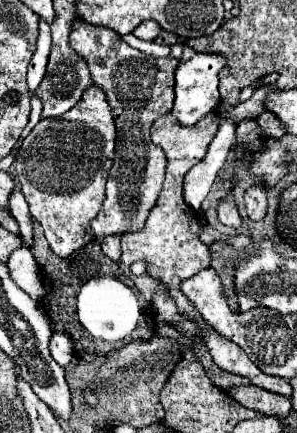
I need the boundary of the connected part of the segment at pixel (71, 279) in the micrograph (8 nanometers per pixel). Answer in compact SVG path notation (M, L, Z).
M32 220L32 226L34 226L32 254L34 254L34 258L36 258L36 262L38 262L40 270L42 270L42 280L44 280L44 286L46 286L46 296L42 298L40 304L42 304L44 312L50 318L52 330L54 330L54 322L56 322L56 326L60 324L62 330L54 330L54 332L64 332L64 334L68 334L72 338L72 330L68 330L64 326L68 326L68 324L76 326L78 322L80 323L80 318L78 318L77 294L78 290L80 290L80 284L84 284L84 280L90 280L92 276L112 276L112 274L116 274L114 272L114 262L108 260L108 256L104 256L104 252L100 250L100 242L96 242L96 240L92 240L84 248L76 250L72 256L60 258L60 256L56 256L50 250L50 246L48 246L44 234L42 234L40 224L36 220Z

